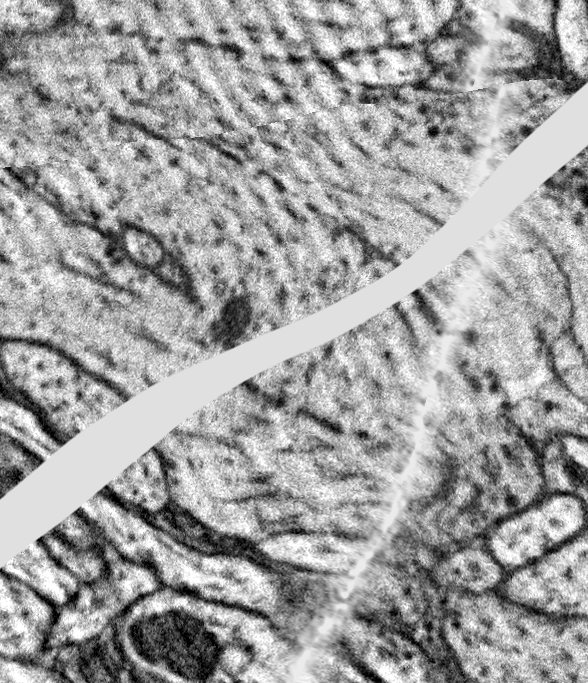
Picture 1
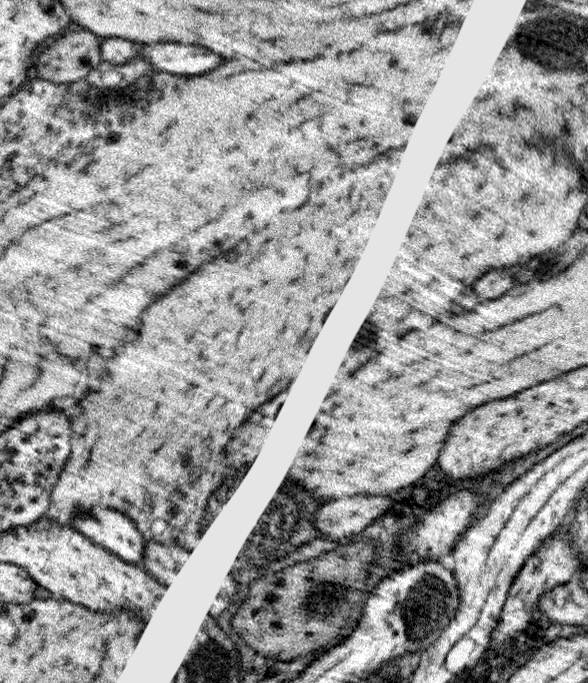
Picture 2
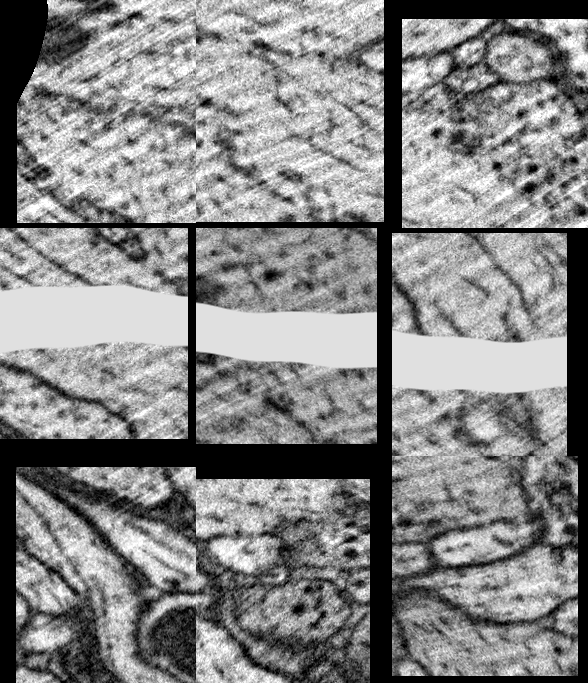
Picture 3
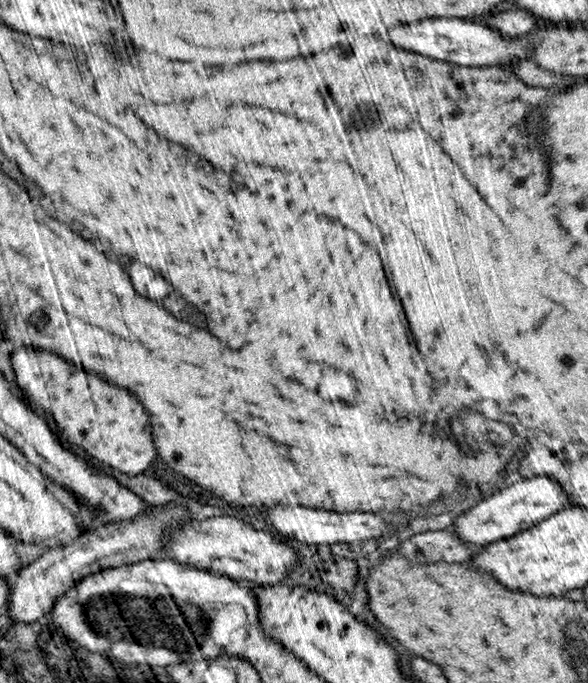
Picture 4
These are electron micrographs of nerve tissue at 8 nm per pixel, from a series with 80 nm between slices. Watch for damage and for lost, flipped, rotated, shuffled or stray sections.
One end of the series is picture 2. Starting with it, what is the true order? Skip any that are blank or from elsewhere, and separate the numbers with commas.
2, 3, 1, 4

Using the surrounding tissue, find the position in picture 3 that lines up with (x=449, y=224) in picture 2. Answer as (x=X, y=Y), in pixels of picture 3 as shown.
(x=166, y=183)

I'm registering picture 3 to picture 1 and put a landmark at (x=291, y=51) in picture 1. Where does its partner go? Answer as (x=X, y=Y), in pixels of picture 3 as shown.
(x=331, y=50)

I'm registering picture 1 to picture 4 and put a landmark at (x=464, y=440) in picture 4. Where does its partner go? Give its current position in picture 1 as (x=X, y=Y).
(x=489, y=447)

